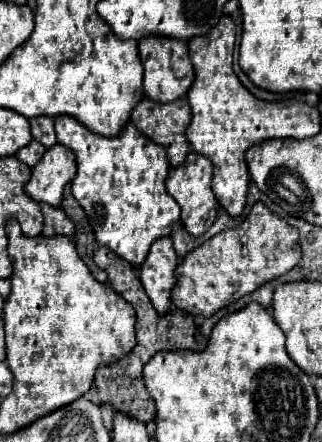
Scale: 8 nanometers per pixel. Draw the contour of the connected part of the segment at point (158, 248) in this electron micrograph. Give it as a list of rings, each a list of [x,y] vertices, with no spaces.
[[[162,238],[152,244],[146,262],[138,270],[146,294],[150,296],[160,316],[168,314],[172,308],[170,290],[176,284],[176,266],[178,266],[178,256],[174,252],[172,238]]]

